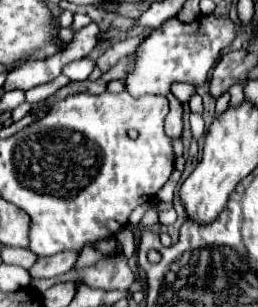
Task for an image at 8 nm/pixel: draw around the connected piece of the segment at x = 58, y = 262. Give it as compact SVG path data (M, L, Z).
M65 250L47 258L39 256L37 264L29 272L33 278L57 278L73 270L77 264L77 258L79 258L79 252L75 250Z

